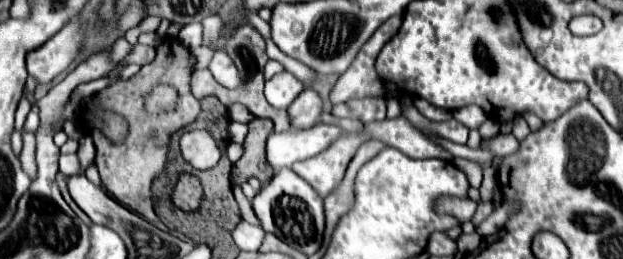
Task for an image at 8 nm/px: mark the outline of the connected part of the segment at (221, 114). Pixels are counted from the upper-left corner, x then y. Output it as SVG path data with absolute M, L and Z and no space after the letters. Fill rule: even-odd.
M207 96L201 100L201 116L189 126L189 128L203 128L207 130L217 146L223 150L225 154L225 148L229 144L229 134L227 134L227 124L229 124L229 114L227 114L227 108L215 98L215 96Z

